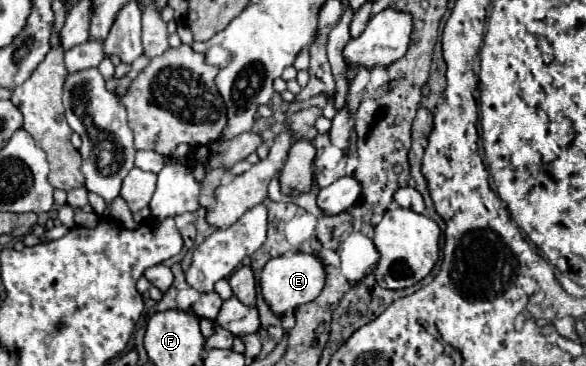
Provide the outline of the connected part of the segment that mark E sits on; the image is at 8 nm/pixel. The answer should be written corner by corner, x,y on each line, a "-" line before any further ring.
287,252
265,264
259,284
261,284
261,294
267,300
267,304
271,306
271,310
277,314
285,314
305,302
315,300
321,294
321,290
325,286
325,268
317,254

